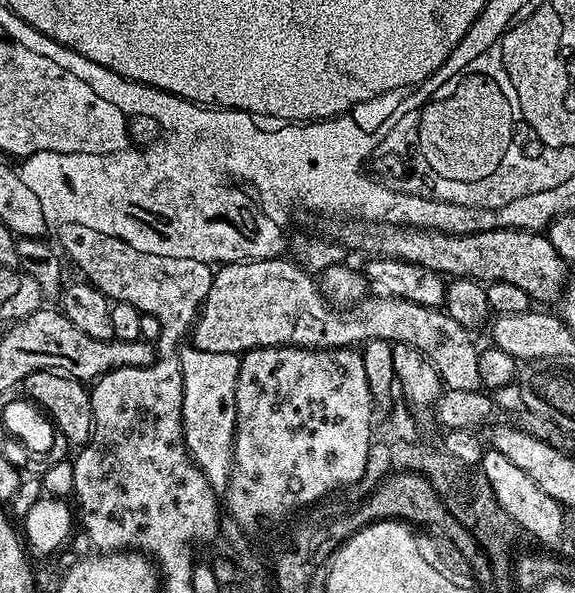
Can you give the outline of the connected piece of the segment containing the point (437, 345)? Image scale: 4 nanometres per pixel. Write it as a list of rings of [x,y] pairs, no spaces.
[[[280,257],[276,259],[261,259],[249,260],[247,262],[230,261],[222,264],[212,274],[211,288],[205,297],[202,308],[193,324],[193,330],[189,335],[190,346],[205,353],[223,353],[242,356],[244,351],[252,351],[258,347],[313,347],[316,349],[351,349],[356,345],[364,345],[372,339],[385,339],[392,344],[404,343],[413,349],[417,349],[425,358],[433,364],[435,372],[439,374],[439,383],[442,384],[446,390],[480,390],[482,379],[481,369],[479,368],[479,353],[480,348],[475,347],[472,332],[466,331],[461,325],[457,325],[457,321],[453,321],[453,317],[447,315],[446,310],[438,307],[426,307],[425,305],[414,304],[413,301],[394,299],[388,295],[376,295],[374,297],[364,297],[354,304],[350,309],[336,309],[329,302],[326,295],[323,294],[316,276],[307,271],[304,271],[297,262],[292,261],[287,257]]]

